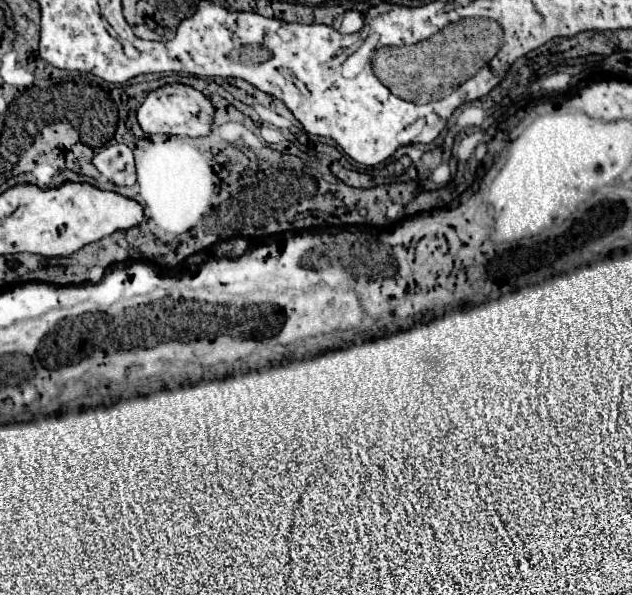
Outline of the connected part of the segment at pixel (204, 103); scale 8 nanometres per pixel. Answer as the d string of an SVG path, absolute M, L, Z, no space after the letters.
M163 85L151 91L141 107L137 109L137 121L145 133L167 133L167 135L189 135L189 137L203 137L211 133L215 107L207 99L205 93L193 89L189 85Z

